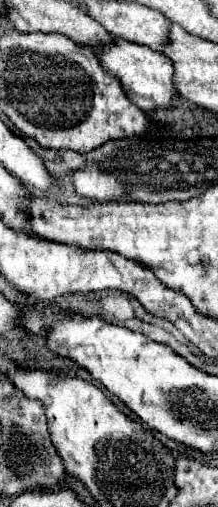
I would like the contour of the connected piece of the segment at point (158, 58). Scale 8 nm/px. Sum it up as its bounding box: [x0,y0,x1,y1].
[96,39,180,111]

